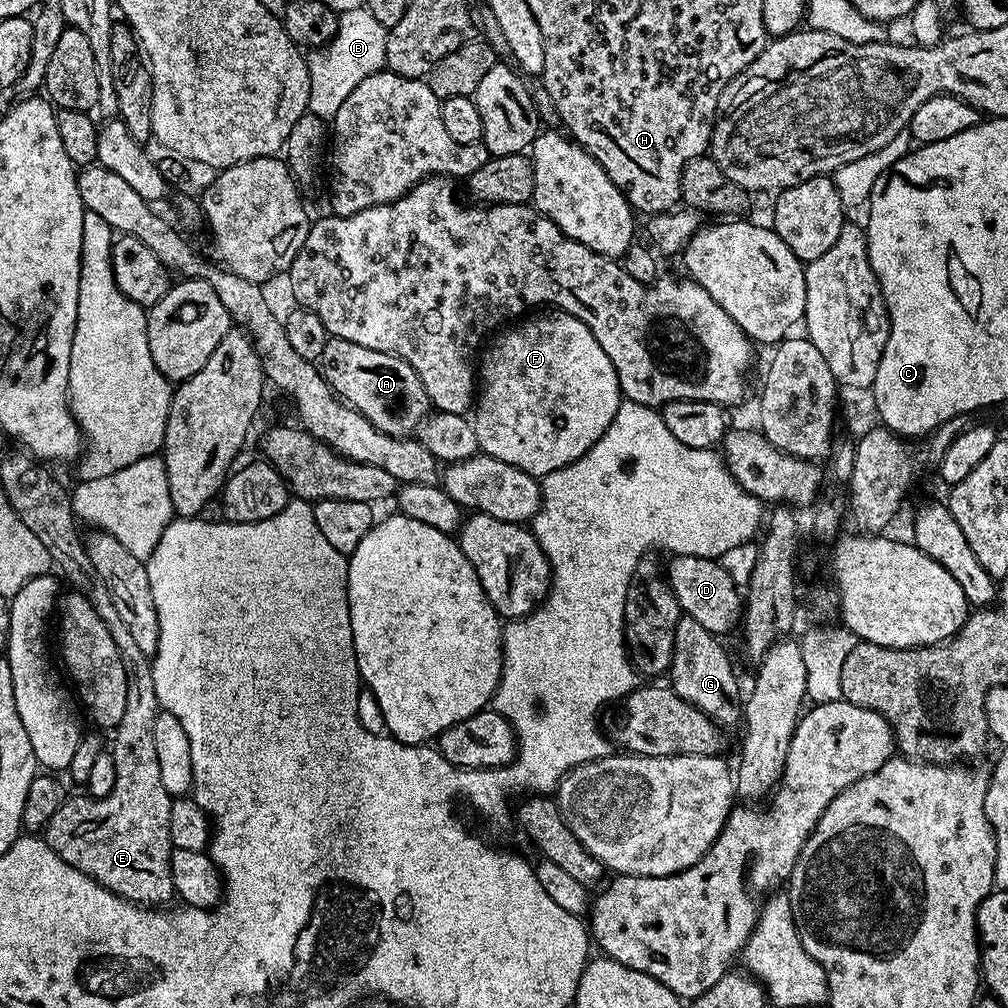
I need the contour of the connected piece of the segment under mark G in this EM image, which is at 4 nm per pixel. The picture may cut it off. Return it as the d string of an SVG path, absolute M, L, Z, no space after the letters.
M681 615L674 638L671 689L698 710L704 711L718 725L739 725L742 720L742 692L740 696L740 684L736 681L736 672L732 669L727 650L720 645L721 637L706 630L706 626L701 626L699 622L694 622L694 618Z

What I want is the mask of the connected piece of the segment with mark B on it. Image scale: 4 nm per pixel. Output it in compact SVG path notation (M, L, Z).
M366 6L338 14L339 26L335 37L320 48L311 49L305 60L310 74L310 102L308 109L325 120L336 116L354 86L385 67L388 29L382 26Z

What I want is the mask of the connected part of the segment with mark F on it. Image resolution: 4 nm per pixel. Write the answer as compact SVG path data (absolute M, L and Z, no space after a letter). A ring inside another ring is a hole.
M567 314L552 315L556 316L544 316L541 320L534 321L533 324L524 324L521 328L510 329L509 332L501 331L499 333L501 336L492 345L490 345L491 343L487 345L488 353L486 353L487 348L483 353L483 356L485 355L484 365L479 365L478 368L478 376L483 384L478 392L478 403L474 408L476 433L481 442L486 442L487 451L492 454L503 454L511 459L514 466L518 466L518 470L526 470L531 476L537 478L543 478L546 474L550 474L562 466L580 460L582 454L586 454L590 450L590 446L594 442L598 442L598 438L602 438L602 434L610 426L622 399L618 374L614 370L610 358L606 358L606 350L602 350L602 346L598 346L598 338L594 338L594 334L578 318Z

